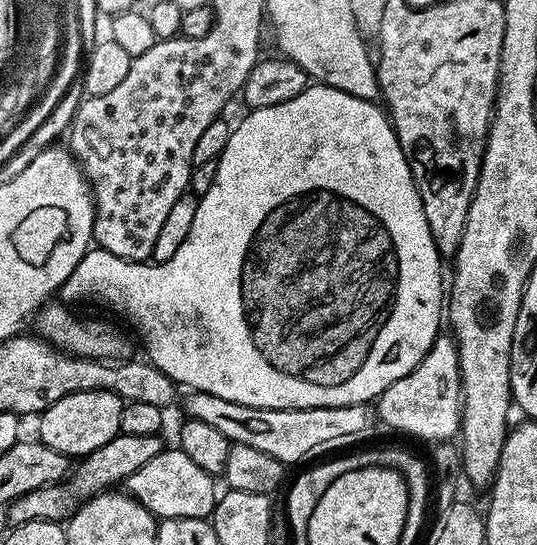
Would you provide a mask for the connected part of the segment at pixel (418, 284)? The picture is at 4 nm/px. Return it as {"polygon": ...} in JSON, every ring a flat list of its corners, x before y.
{"polygon":[[308,90,297,94,296,100,285,102,277,108,250,109,247,115,251,116,245,117,243,124,236,123,234,125,233,139,228,142,226,153,218,159,219,179,213,182,210,193,202,197,197,206,195,227,189,230,186,244,181,246,181,250,177,254,173,254,173,258,169,258,163,264,126,260,117,258,117,254,109,254,109,250,92,246,87,249,81,262,77,262,73,274,69,274,69,278,65,278,63,287,57,293,58,299,68,306,83,304,87,299,96,300,97,303,112,308,117,315,124,316,139,331,139,336,143,339,143,348,148,352,146,355,153,358,155,365,171,380,174,380,176,385,183,387,184,384,184,389,187,390,217,394,217,398,225,398,225,402,241,402,241,406,252,404,255,408,348,408,350,404,367,404,378,401,380,394,389,386,393,386,393,382,397,382,397,378,405,378,405,374,409,374,422,362,425,354,433,346,436,336,440,335,439,319,442,321,445,316,445,276,443,280,443,268,439,265,441,257,433,234,429,230,429,222,425,222,425,210,419,203,419,190,413,186,411,168,404,161,403,151,397,147,394,131,389,130,388,117,386,115,379,116,378,110,370,100,357,100,353,94,334,90,319,91,323,92]]}

